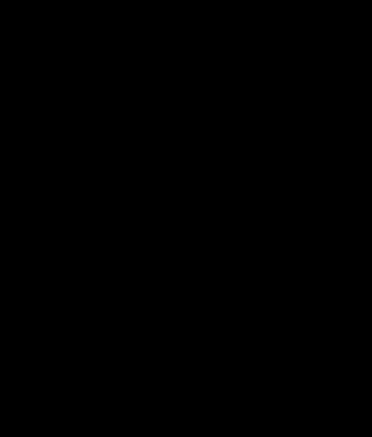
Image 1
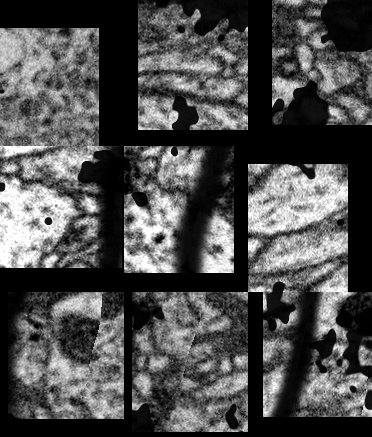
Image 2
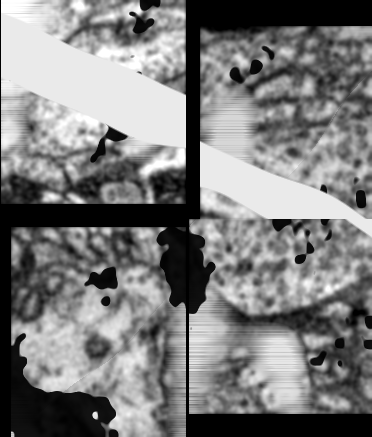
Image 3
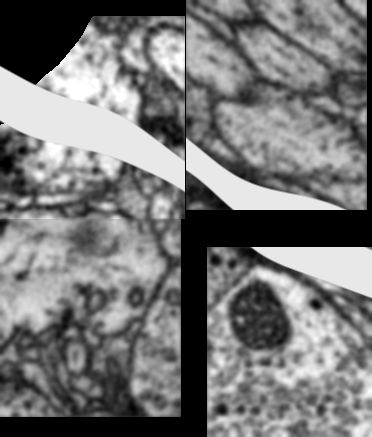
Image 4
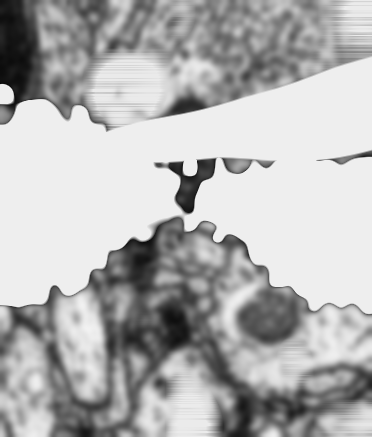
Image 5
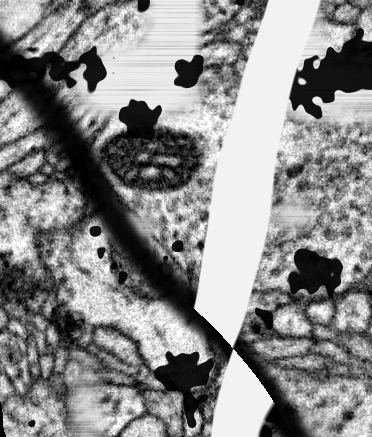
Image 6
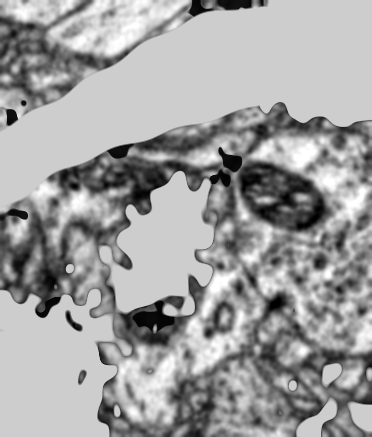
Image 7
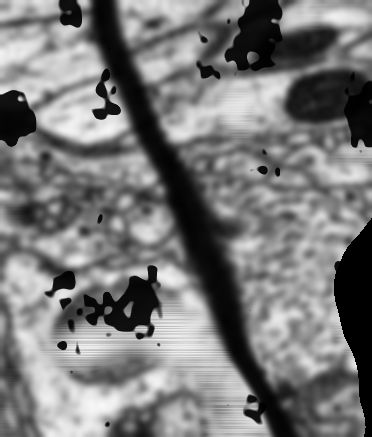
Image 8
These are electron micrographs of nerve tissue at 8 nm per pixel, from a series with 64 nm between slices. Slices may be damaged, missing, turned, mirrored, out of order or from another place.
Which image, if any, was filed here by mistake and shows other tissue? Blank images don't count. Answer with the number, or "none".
none

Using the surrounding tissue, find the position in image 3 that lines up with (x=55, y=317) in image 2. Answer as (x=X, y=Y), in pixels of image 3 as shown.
(x=150, y=182)

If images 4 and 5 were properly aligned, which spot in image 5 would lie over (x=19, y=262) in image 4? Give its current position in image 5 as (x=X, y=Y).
(x=328, y=343)

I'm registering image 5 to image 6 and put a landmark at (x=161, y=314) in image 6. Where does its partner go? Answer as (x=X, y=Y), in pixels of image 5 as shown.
(x=322, y=337)

